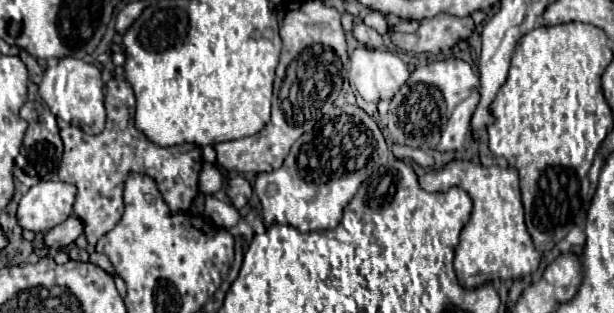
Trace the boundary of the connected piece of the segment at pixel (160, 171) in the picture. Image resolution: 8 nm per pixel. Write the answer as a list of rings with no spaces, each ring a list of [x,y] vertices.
[[[112,78],[106,84],[106,128],[100,134],[84,134],[78,126],[60,130],[64,140],[64,156],[60,164],[60,180],[78,188],[74,202],[74,216],[84,224],[88,244],[96,244],[108,234],[124,214],[124,182],[132,172],[150,176],[170,212],[188,210],[198,194],[198,176],[202,166],[202,152],[196,144],[178,144],[160,148],[152,144],[134,126],[134,92],[124,78]]]

